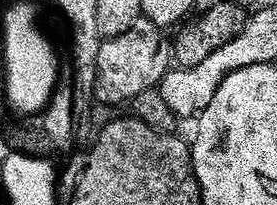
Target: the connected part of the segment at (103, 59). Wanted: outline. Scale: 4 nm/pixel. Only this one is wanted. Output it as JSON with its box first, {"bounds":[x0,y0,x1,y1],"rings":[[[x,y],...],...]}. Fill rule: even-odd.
{"bounds":[94,17,172,105],"rings":[[[139,17],[135,23],[128,25],[124,33],[102,39],[100,53],[96,53],[96,85],[94,86],[94,97],[99,104],[109,105],[108,103],[129,104],[131,99],[150,88],[157,88],[166,72],[172,67],[172,43],[168,38],[167,32],[158,27],[150,19]]]}

